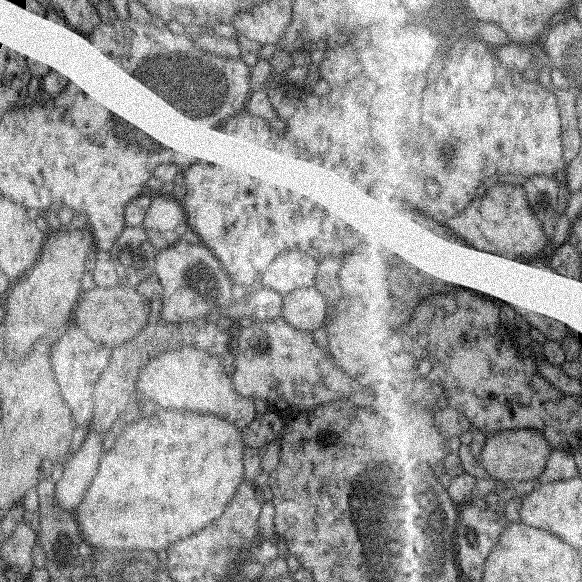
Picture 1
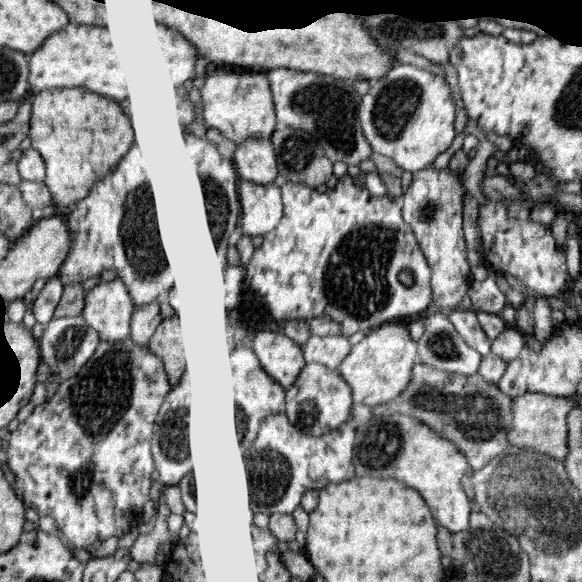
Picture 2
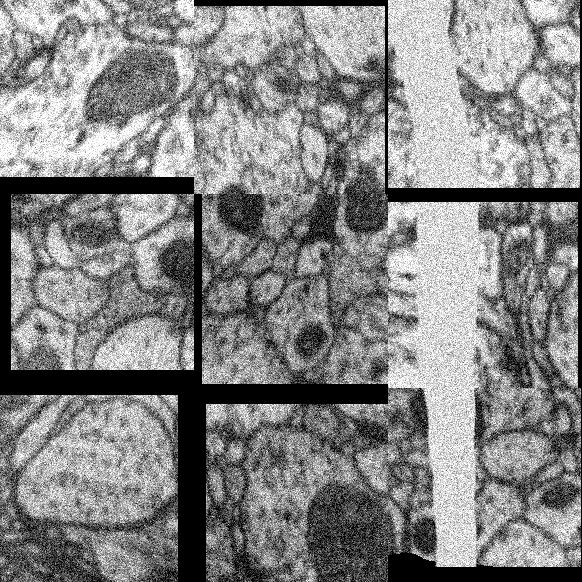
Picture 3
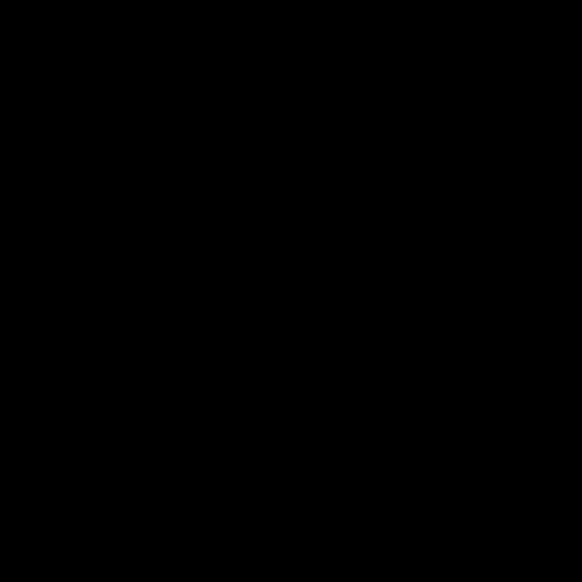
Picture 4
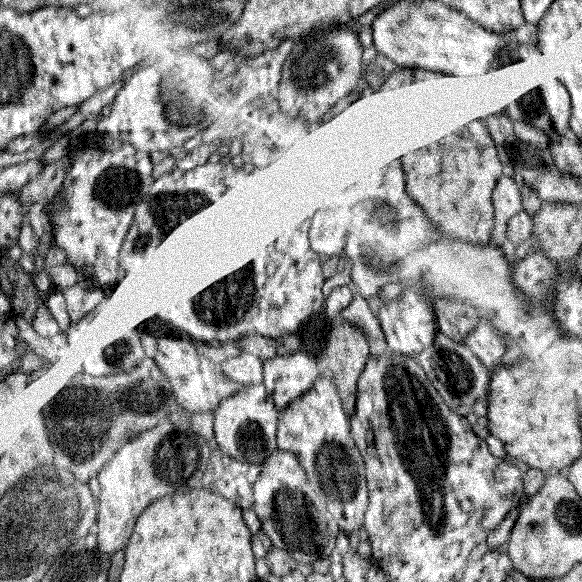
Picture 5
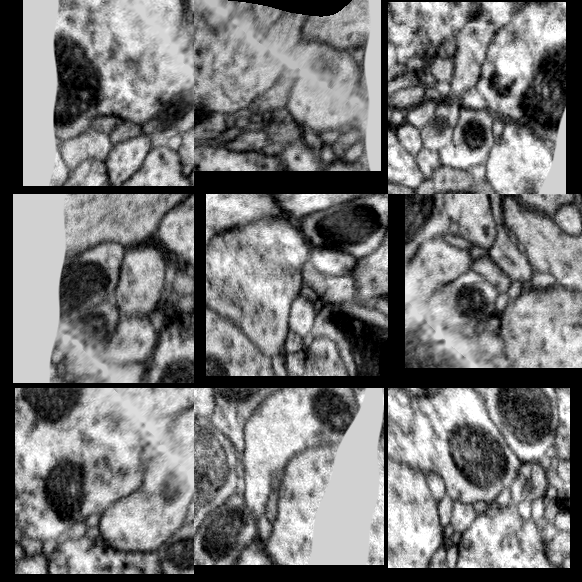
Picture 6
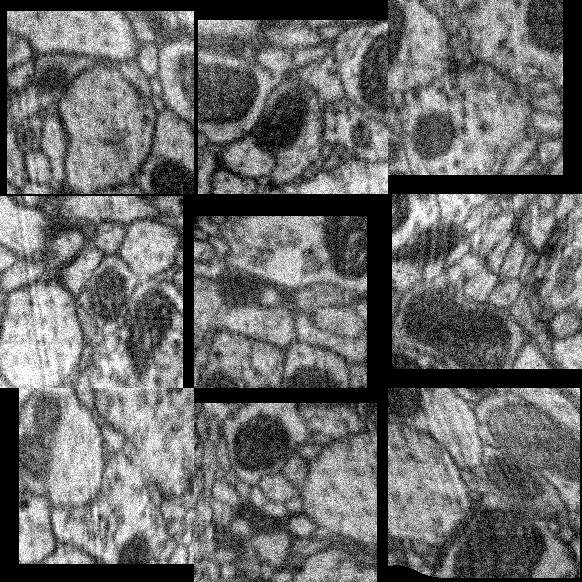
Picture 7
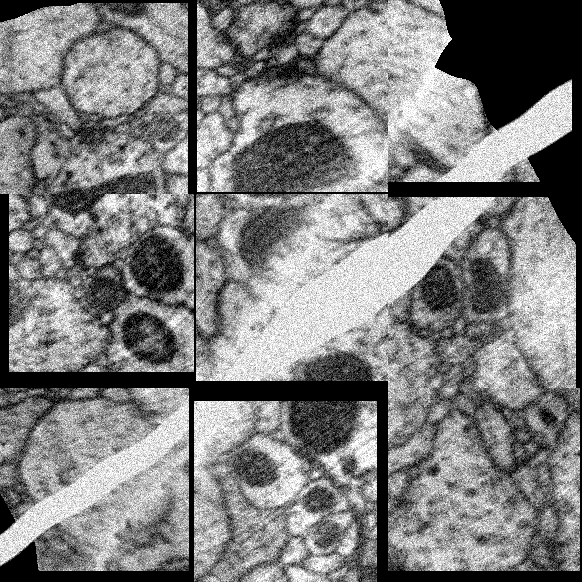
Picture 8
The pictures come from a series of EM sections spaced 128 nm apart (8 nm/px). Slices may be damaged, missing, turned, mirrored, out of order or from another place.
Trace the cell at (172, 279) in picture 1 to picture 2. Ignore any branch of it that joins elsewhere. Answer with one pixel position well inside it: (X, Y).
(376, 368)

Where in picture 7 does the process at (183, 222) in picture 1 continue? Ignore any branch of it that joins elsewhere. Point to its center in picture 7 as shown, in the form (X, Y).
(466, 273)

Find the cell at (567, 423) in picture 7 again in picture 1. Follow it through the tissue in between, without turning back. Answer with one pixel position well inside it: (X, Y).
(114, 316)

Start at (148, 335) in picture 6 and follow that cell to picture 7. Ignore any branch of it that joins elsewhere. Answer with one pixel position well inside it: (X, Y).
(240, 157)

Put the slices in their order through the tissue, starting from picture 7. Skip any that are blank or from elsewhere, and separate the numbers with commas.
7, 5, 2, 6, 8, 3, 1

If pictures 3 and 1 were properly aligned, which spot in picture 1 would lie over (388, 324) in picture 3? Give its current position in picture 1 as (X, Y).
(456, 306)

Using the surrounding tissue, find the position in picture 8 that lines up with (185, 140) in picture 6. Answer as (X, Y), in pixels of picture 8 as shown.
(215, 235)

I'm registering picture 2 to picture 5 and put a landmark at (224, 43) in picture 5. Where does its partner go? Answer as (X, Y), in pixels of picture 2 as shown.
(350, 57)

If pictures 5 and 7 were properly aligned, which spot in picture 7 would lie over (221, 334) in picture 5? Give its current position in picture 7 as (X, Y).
(349, 288)

